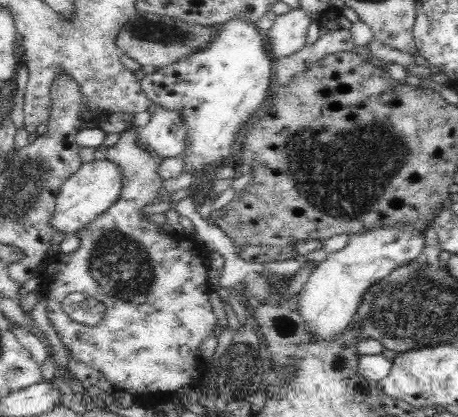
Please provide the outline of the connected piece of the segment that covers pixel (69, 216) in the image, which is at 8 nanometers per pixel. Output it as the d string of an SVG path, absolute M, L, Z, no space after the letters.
M93 159L81 166L81 169L71 178L67 179L57 194L57 206L50 215L49 224L57 230L75 232L88 224L92 218L104 213L121 196L123 184L123 168L119 168L112 159Z

